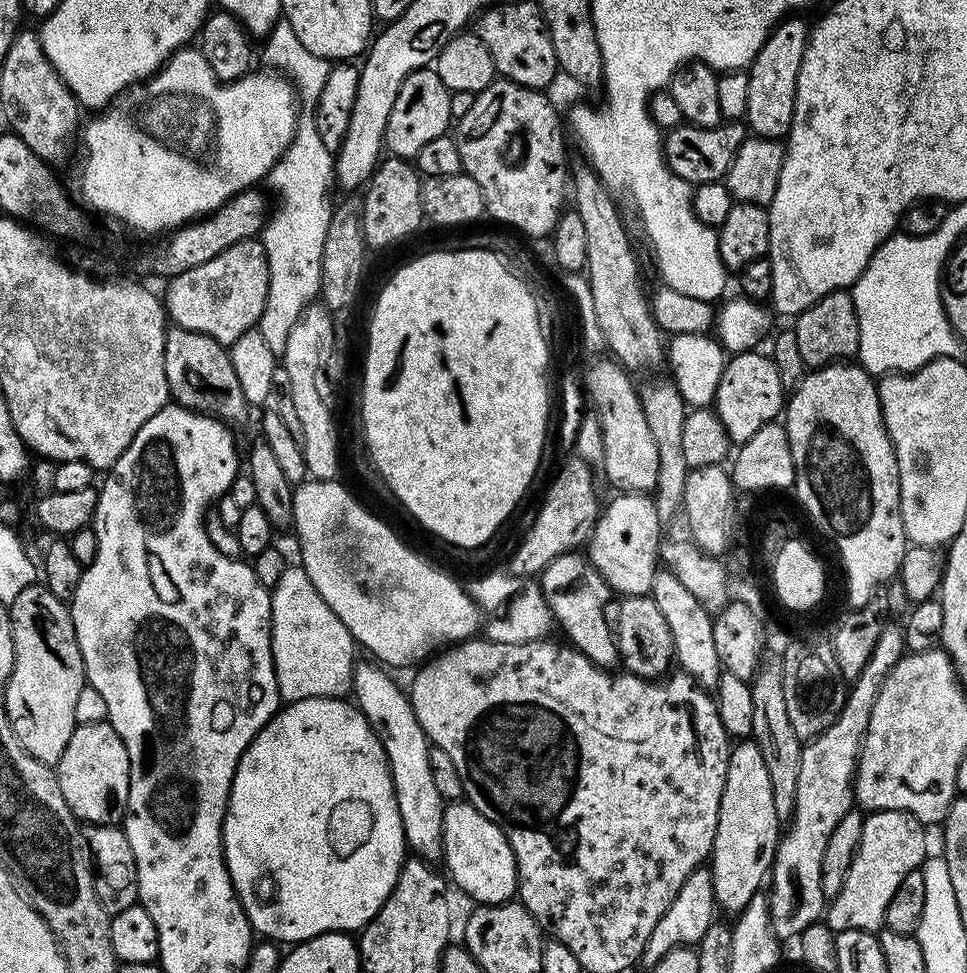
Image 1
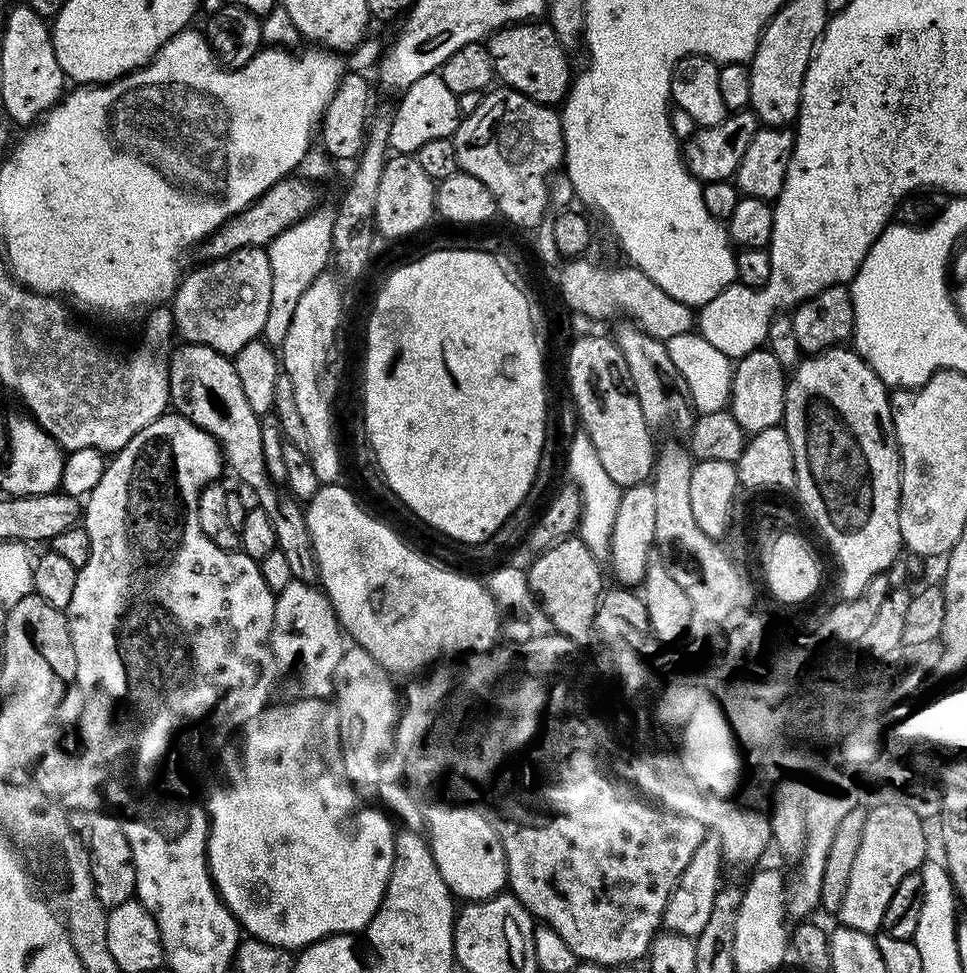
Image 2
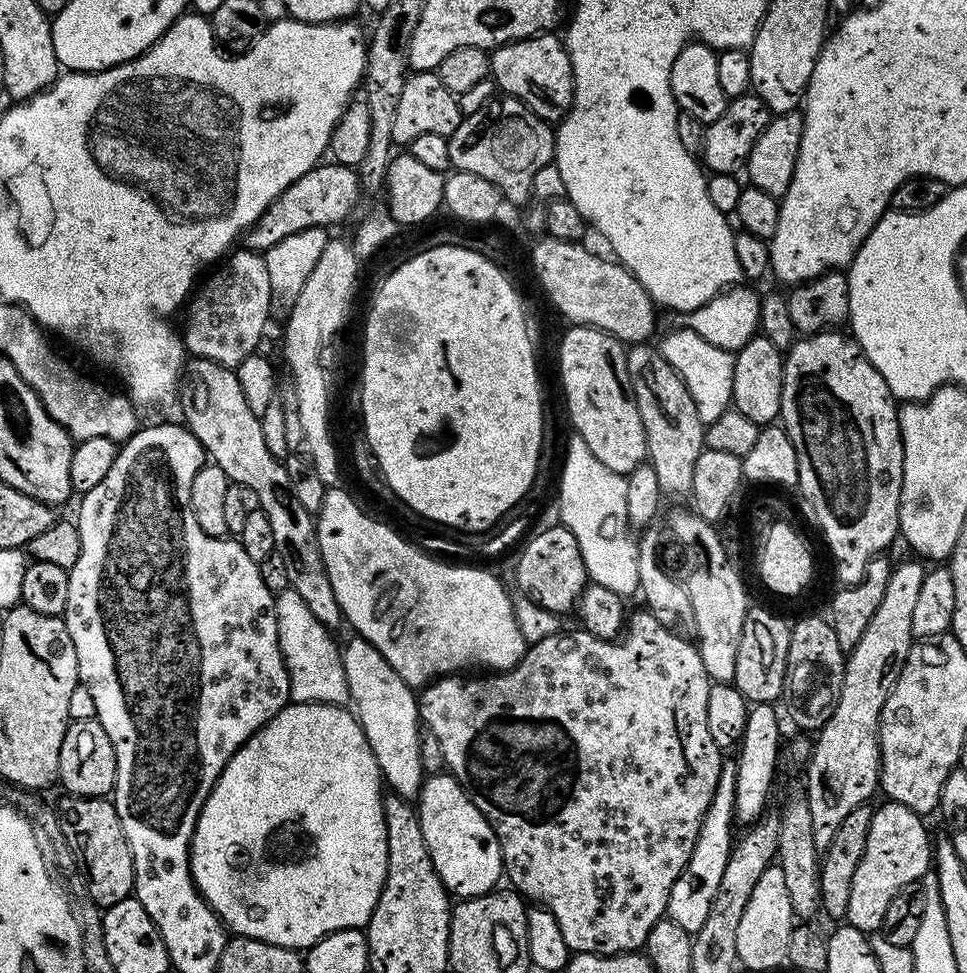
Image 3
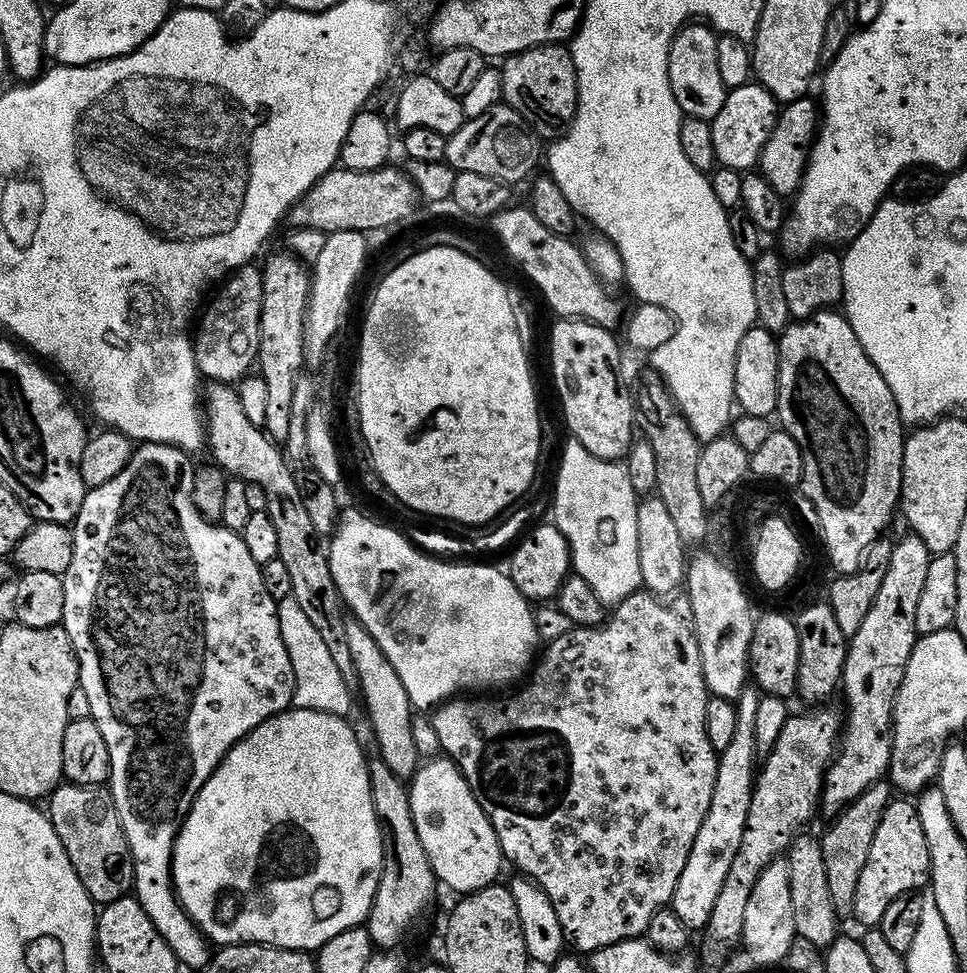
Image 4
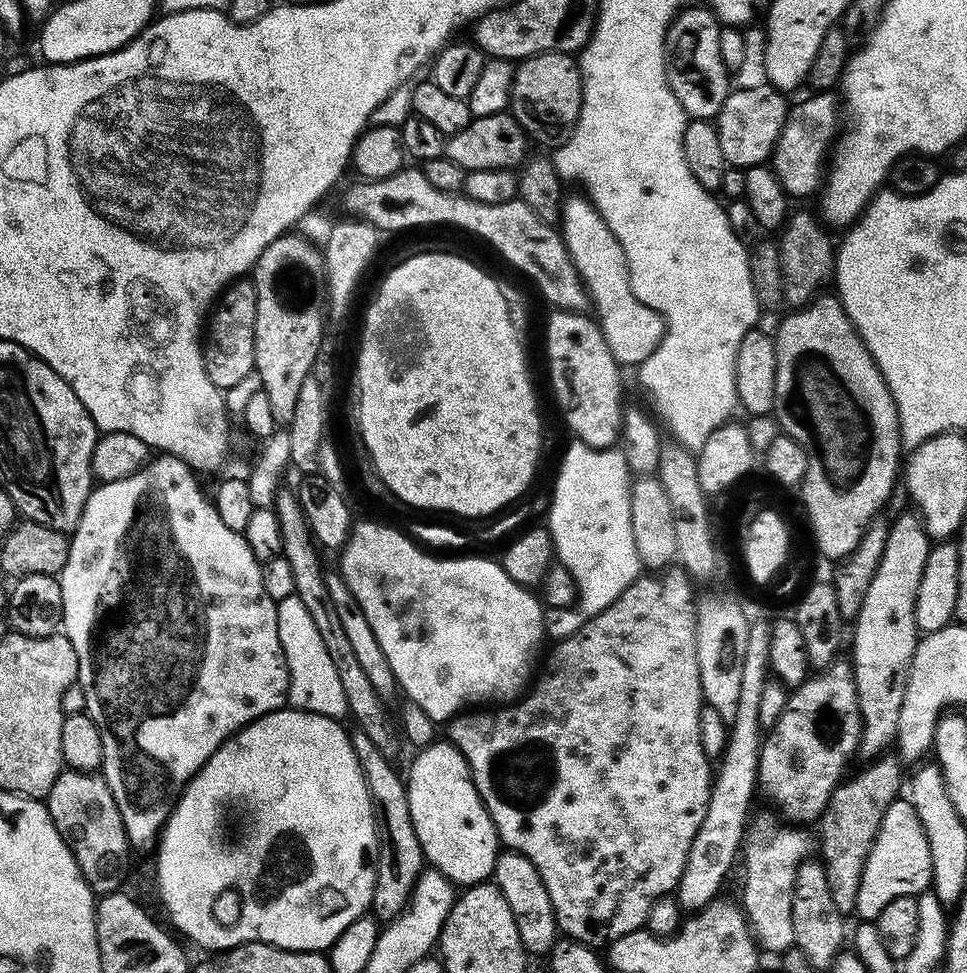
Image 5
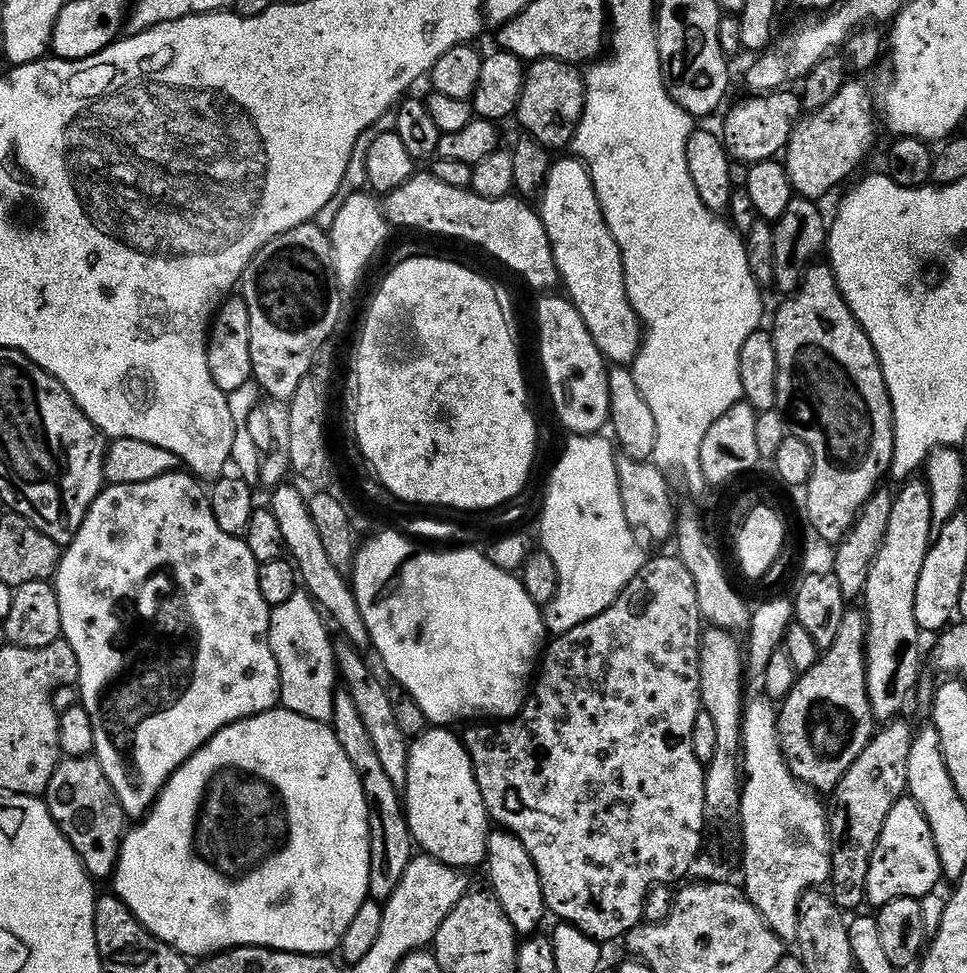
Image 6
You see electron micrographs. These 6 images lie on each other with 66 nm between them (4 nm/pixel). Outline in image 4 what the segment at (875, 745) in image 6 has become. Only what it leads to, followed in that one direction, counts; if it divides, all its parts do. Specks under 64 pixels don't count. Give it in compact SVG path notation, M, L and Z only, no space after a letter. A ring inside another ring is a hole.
M887 779L874 782L854 802L850 802L837 816L831 817L824 836L819 837L822 846L822 862L826 862L826 883L830 889L830 902L834 902L837 917L852 916L854 894L858 890L858 877L862 874L862 866L866 866L866 858L870 858L870 846L874 842L874 830L878 830L878 822L882 822L882 814L886 806L894 798L894 789Z

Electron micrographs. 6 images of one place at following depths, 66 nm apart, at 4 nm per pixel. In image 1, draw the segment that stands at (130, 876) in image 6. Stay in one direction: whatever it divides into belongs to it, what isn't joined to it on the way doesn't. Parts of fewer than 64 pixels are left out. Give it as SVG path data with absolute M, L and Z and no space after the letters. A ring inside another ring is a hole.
M323 696L293 700L287 706L281 707L268 725L252 739L248 749L241 754L238 770L232 779L228 813L224 816L224 861L230 874L230 882L241 906L244 907L246 918L252 923L253 933L260 935L261 932L264 935L261 937L284 946L295 946L301 940L321 936L324 932L352 934L363 930L394 890L400 877L400 867L406 859L404 827L384 747L381 746L379 736L364 717L364 713L355 703L347 704L348 702L344 698Z

